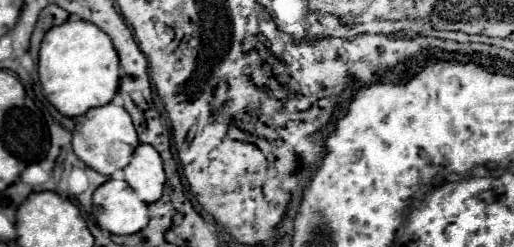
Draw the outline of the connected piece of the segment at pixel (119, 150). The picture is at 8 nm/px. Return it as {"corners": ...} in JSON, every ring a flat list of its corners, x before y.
{"corners":[[114,102,100,108,90,108,84,116,80,116,72,136,74,154,86,166,92,166,92,170,106,176,112,176,116,170,122,170,130,162,130,156,138,144,140,142,138,136,134,134,134,124,130,120,130,114]]}

